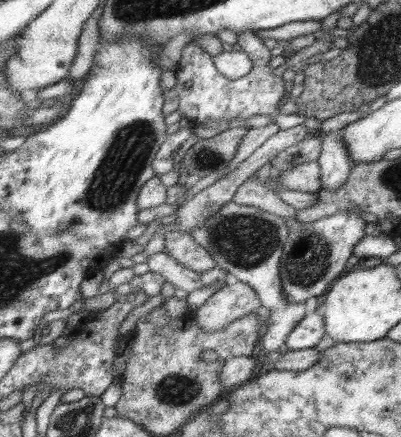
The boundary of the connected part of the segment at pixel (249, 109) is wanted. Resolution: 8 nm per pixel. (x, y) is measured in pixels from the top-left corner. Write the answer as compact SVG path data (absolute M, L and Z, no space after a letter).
M253 30L240 31L237 34L237 44L240 46L241 51L245 52L250 59L252 68L248 74L237 81L228 80L224 75L220 74L216 70L210 54L198 47L196 43L194 44L190 41L182 47L180 60L178 60L174 69L177 84L172 89L176 99L177 112L181 118L188 119L188 122L192 125L202 126L208 124L208 122L217 121L230 123L233 118L245 120L254 115L265 115L269 119L274 120L279 114L280 99L284 96L284 81L281 76L272 74L273 68L268 65L268 61L271 59L270 49L264 45L264 39L254 34Z

